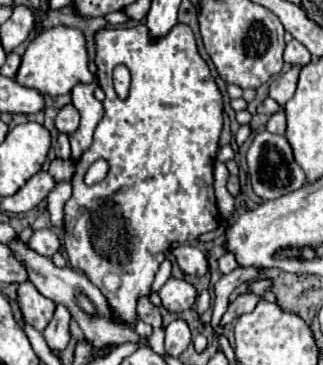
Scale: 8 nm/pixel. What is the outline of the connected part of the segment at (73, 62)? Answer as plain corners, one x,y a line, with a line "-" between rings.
56,26
56,28
44,30
42,34
34,36
34,40
28,44
22,56
16,82
28,88
36,88
48,96
68,94
76,84
92,82
92,72
88,70
88,62
90,60
88,60
88,50
86,50
86,38
82,30

